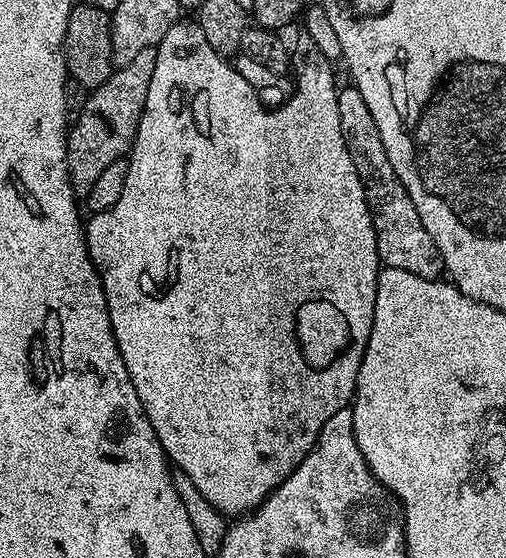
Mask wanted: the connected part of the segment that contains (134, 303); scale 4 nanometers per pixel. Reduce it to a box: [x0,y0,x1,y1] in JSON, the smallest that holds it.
[83,20,382,519]

